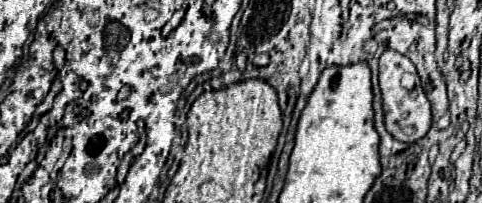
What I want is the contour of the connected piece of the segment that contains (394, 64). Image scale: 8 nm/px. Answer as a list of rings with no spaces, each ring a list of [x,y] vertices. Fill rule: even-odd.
[[[385,49],[379,57],[379,85],[383,93],[383,111],[385,111],[387,131],[403,143],[415,143],[423,139],[431,127],[431,105],[425,97],[415,65],[405,55],[393,49]]]

